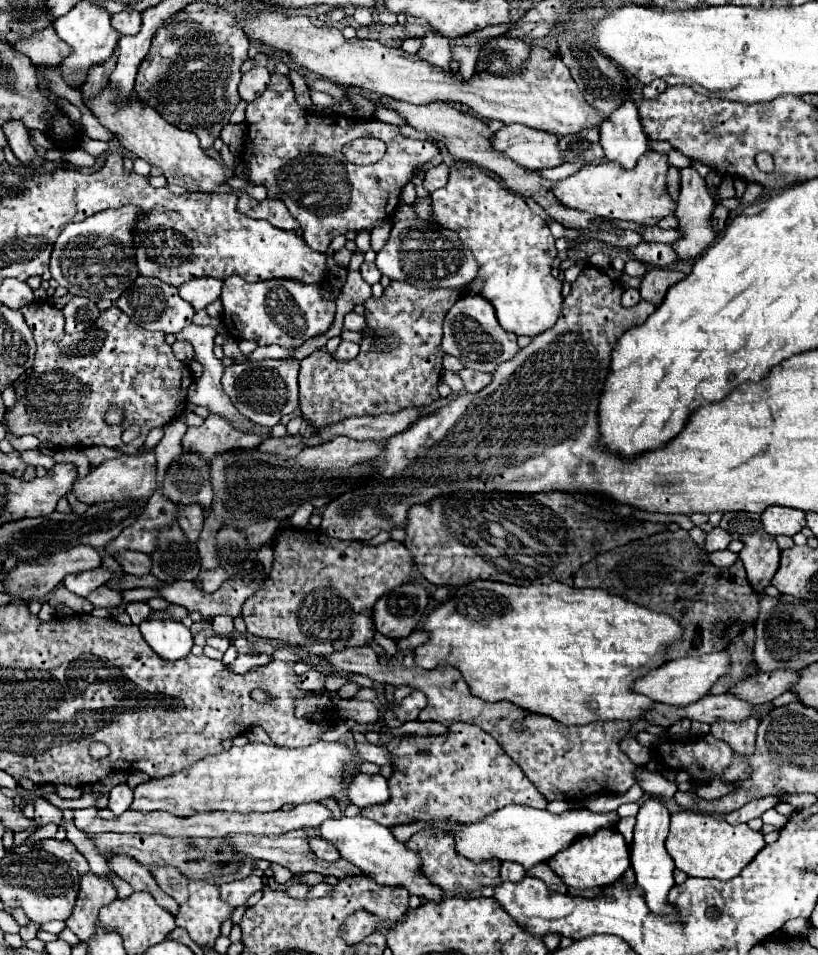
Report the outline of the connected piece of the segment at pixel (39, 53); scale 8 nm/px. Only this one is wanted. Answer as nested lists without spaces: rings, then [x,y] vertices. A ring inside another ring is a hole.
[[[45,28],[43,32],[21,40],[15,44],[15,48],[29,56],[35,66],[59,66],[59,62],[71,54],[71,48],[57,36],[53,28]]]

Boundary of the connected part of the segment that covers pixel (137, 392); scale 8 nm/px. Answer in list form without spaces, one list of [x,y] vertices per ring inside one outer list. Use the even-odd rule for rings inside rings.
[[[31,302],[21,308],[21,314],[35,334],[37,356],[35,356],[33,368],[27,370],[13,384],[17,394],[17,404],[13,410],[7,412],[7,426],[15,436],[33,434],[39,440],[49,440],[57,446],[63,444],[63,448],[67,446],[79,448],[79,444],[89,448],[89,446],[101,444],[107,448],[123,450],[125,454],[133,454],[141,448],[149,430],[157,426],[165,426],[173,418],[183,414],[185,402],[187,402],[187,388],[191,386],[193,376],[187,364],[175,358],[171,346],[163,340],[165,334],[143,330],[141,326],[131,322],[119,308],[113,308],[113,306],[101,312],[91,332],[83,332],[83,334],[67,334],[64,330],[65,319],[62,311],[47,302]],[[111,406],[119,406],[125,412],[125,420],[117,426],[109,426],[105,422],[105,412]],[[131,424],[137,424],[141,428],[141,434],[131,444],[123,444],[121,434]]]

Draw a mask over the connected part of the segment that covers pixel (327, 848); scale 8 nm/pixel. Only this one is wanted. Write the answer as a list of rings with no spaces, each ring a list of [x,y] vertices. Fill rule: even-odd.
[[[313,834],[313,836],[309,836],[307,842],[311,844],[311,850],[313,850],[315,856],[319,856],[319,858],[323,858],[323,860],[337,860],[337,858],[339,858],[337,848],[335,848],[329,840]]]

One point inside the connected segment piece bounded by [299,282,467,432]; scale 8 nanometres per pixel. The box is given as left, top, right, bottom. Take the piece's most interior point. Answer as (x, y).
(399, 364)

